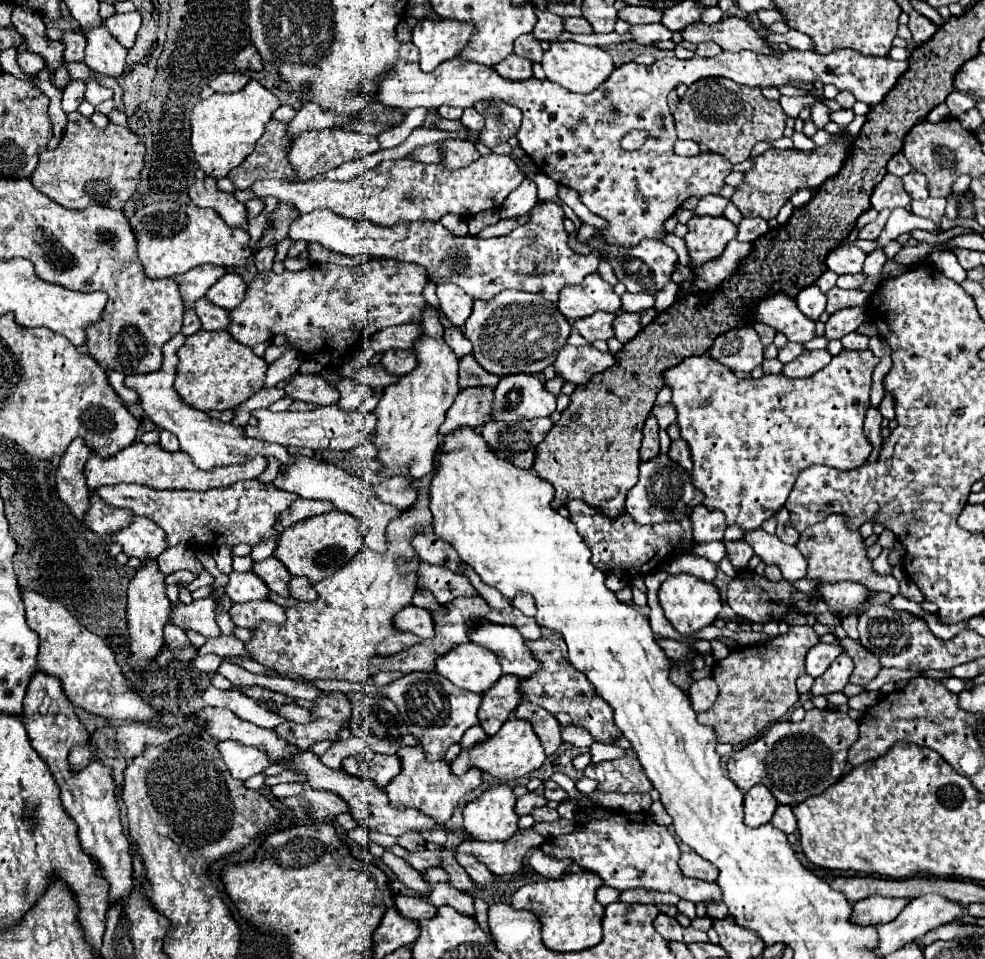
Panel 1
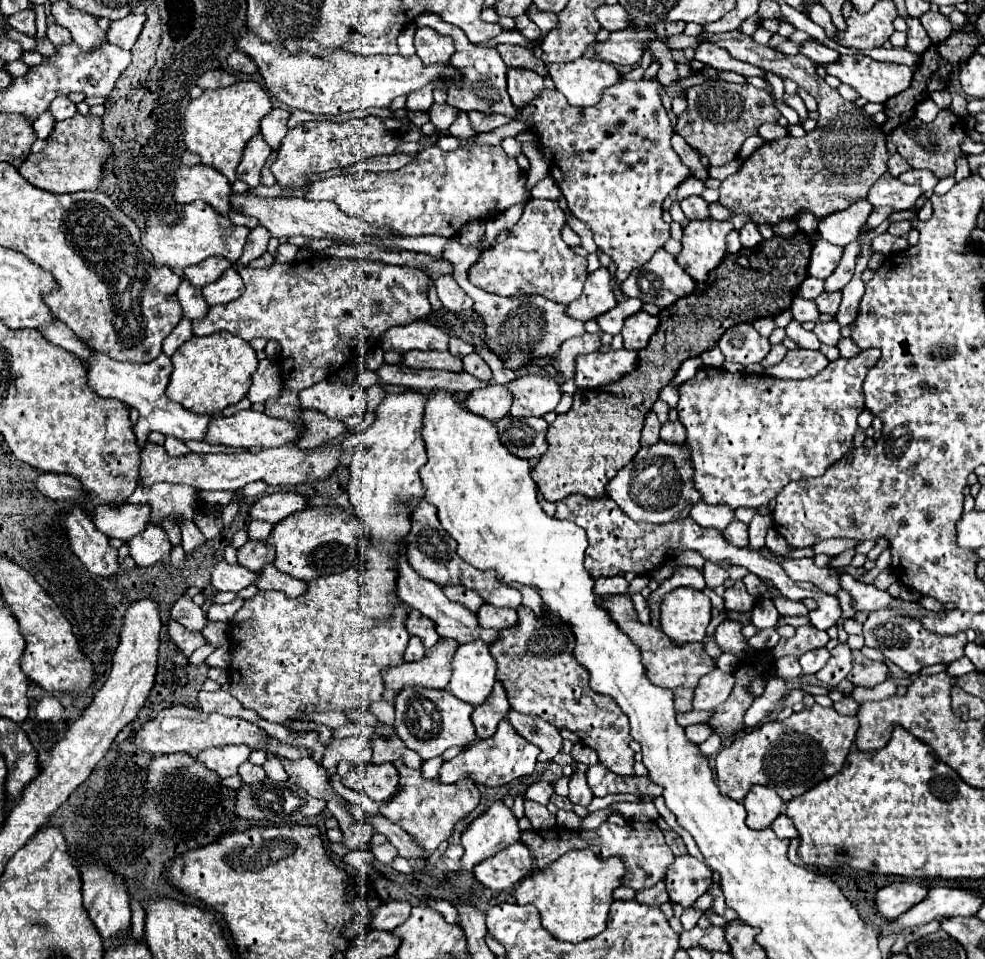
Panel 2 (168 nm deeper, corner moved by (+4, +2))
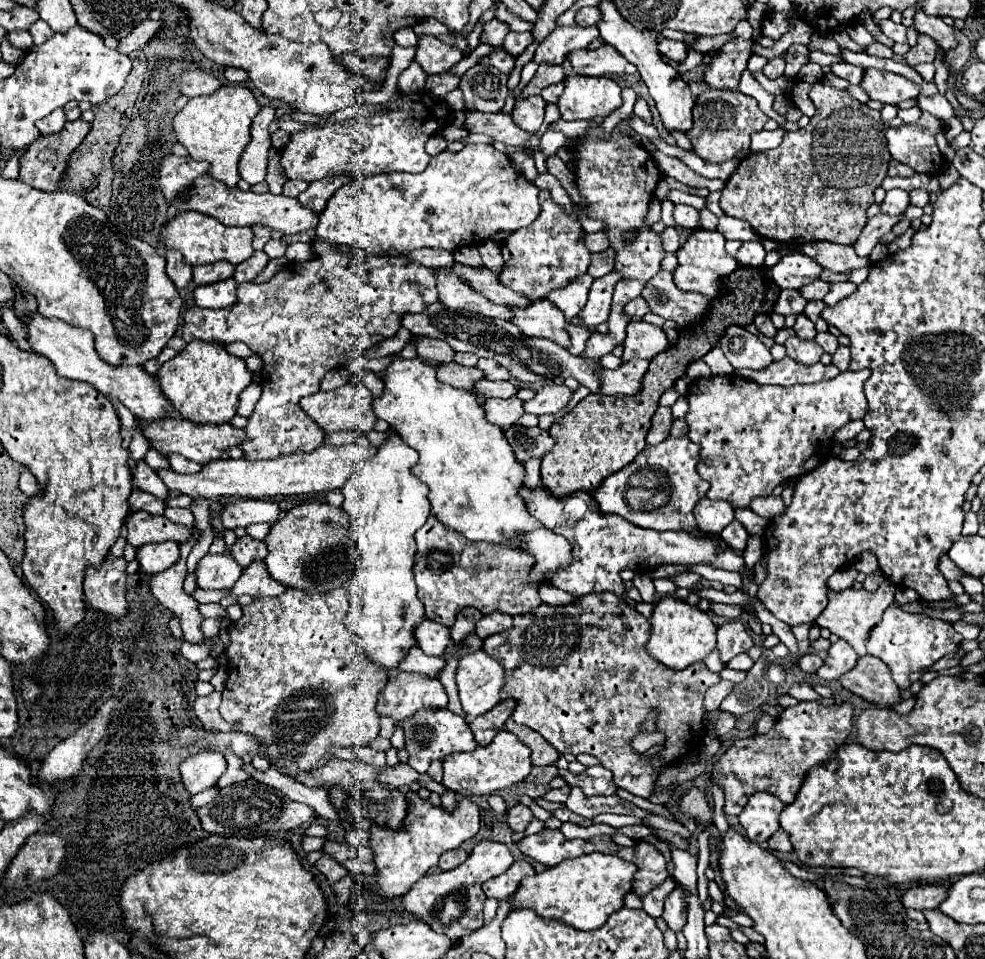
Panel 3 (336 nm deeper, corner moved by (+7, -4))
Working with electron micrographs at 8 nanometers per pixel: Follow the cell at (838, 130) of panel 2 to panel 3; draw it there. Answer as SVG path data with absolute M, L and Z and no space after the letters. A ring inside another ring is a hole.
M815 83L809 97L817 109L815 125L807 125L801 131L789 131L777 149L751 153L747 159L743 159L735 173L727 179L719 205L725 215L747 221L763 239L789 245L801 245L809 241L853 245L863 231L863 225L867 225L865 213L875 203L873 191L881 185L891 161L885 141L887 123L881 119L879 111L873 111L853 99L847 89Z

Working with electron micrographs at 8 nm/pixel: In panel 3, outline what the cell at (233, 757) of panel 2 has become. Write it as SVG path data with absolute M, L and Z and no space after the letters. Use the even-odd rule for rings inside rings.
M219 751L195 753L179 765L181 783L189 795L213 787L225 769L227 769L227 761Z

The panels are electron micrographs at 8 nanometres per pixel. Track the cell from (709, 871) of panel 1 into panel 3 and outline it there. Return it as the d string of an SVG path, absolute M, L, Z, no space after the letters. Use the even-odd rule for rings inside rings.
M679 887L665 899L663 919L667 921L669 929L675 933L679 933L683 929L683 925L687 923L687 911L683 905L683 891Z

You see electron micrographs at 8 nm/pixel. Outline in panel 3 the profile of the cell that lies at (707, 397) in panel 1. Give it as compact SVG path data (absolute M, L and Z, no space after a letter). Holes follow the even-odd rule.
M869 369L863 371L843 371L831 381L813 385L793 385L793 387L771 387L759 385L755 381L743 379L739 375L707 377L695 379L689 385L689 439L701 447L701 455L711 461L711 465L699 465L699 475L711 485L709 499L725 499L735 509L749 507L755 497L769 497L771 491L787 479L797 479L815 469L821 461L831 455L833 433L853 419L863 419L867 413L867 399L863 393L863 383L869 379Z

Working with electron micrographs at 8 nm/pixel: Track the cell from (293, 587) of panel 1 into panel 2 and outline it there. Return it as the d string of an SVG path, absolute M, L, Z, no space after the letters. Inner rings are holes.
M274 565L264 567L264 571L260 573L258 581L256 581L258 589L276 589L286 593L286 597L298 597L304 595L306 591L306 583L300 579L294 579L292 575L286 575L282 571L278 571Z

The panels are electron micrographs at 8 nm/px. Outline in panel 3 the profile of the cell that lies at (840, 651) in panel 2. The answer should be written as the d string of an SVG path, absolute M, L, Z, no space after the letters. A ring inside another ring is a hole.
M839 639L837 643L831 645L829 655L827 655L823 667L817 671L817 675L827 681L839 679L839 675L843 675L855 667L855 661L857 661L855 649L847 641Z

